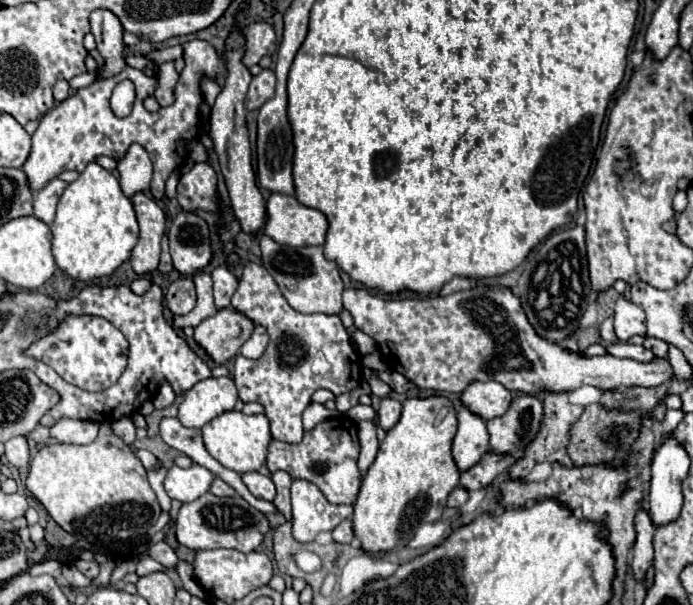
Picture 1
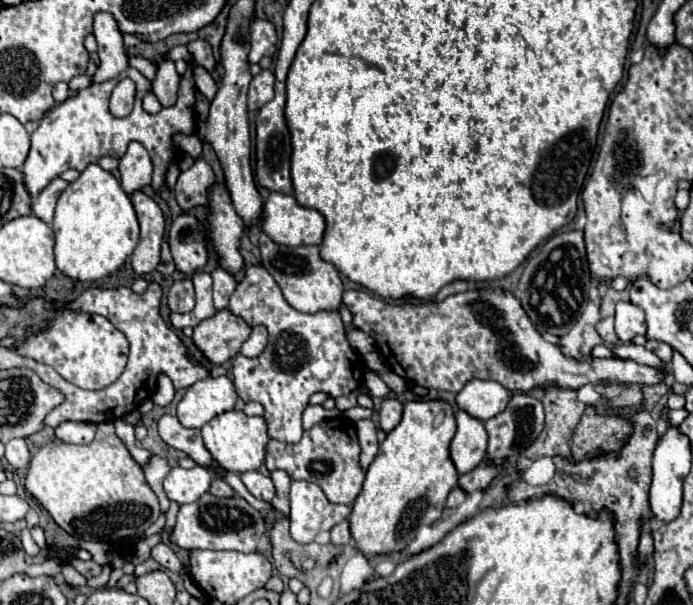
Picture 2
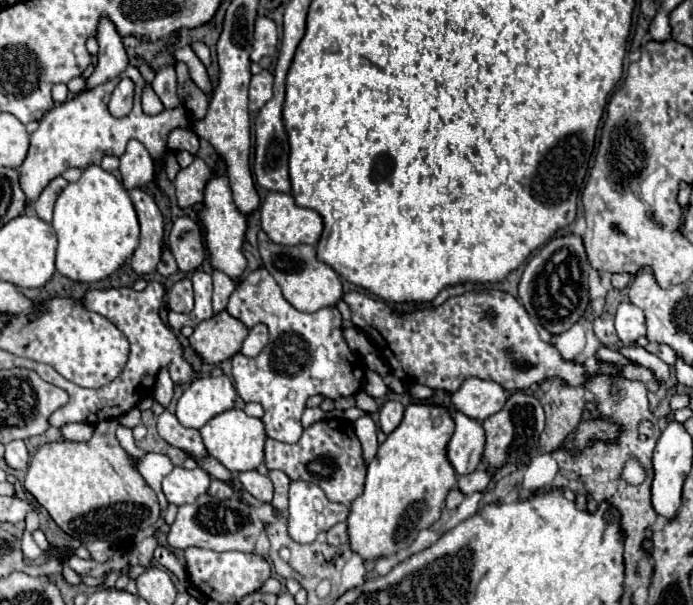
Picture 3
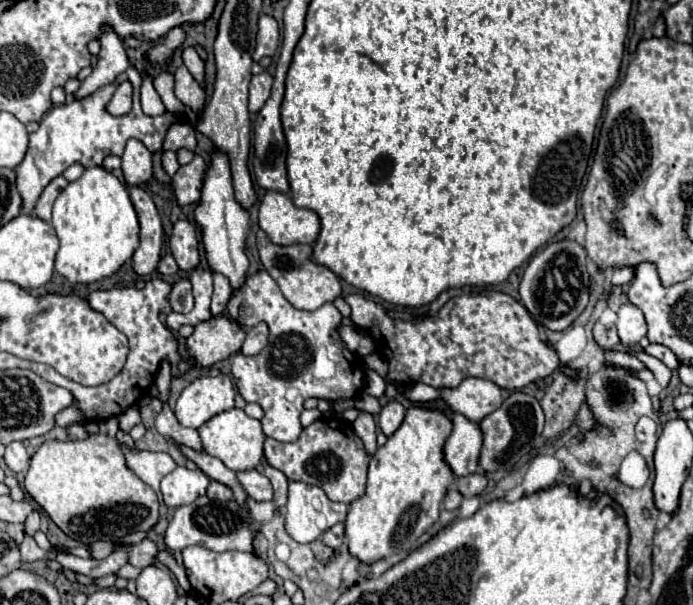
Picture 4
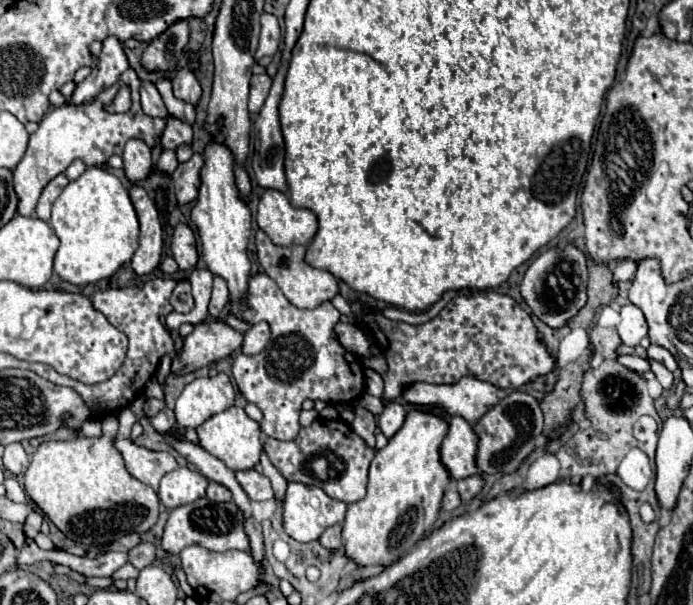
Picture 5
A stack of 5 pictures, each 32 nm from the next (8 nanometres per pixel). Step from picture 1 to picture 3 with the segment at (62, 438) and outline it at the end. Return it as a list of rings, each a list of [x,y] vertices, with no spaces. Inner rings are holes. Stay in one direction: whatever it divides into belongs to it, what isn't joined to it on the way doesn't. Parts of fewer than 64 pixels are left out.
[[[86,422],[82,424],[68,424],[62,428],[62,434],[66,440],[72,440],[72,442],[86,442],[92,438],[92,426],[88,426]]]

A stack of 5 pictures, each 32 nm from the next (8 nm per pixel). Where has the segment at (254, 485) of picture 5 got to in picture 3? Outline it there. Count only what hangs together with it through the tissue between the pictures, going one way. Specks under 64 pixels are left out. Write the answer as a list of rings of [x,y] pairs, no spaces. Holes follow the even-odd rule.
[[[250,470],[250,472],[240,472],[238,480],[242,482],[244,490],[250,492],[256,500],[260,500],[260,502],[270,502],[272,500],[274,488],[272,488],[272,482],[270,482],[268,476],[262,476],[260,472]]]

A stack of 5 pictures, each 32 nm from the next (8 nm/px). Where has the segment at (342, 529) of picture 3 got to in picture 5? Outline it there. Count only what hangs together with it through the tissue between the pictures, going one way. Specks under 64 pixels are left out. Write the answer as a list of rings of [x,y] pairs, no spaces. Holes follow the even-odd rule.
[[[334,524],[334,526],[324,530],[324,534],[318,538],[318,542],[328,550],[336,550],[342,546],[342,534],[340,532],[342,532],[342,526]]]

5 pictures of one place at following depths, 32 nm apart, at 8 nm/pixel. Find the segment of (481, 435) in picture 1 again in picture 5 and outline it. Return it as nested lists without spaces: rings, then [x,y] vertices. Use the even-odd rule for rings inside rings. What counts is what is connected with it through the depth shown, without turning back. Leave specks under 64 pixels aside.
[[[462,418],[448,420],[448,434],[440,446],[440,462],[452,480],[478,474],[474,466],[474,430],[470,430],[470,426],[472,424],[462,422]]]

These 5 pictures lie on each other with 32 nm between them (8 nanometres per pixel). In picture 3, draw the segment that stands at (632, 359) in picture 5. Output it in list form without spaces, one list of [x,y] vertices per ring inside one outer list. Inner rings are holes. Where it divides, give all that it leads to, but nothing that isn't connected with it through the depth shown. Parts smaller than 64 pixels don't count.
[[[600,345],[598,349],[598,355],[601,357],[603,361],[616,363],[616,364],[622,364],[622,365],[628,364],[628,363],[633,363],[633,364],[638,365],[638,363],[624,357],[618,351],[609,349],[602,345]]]

